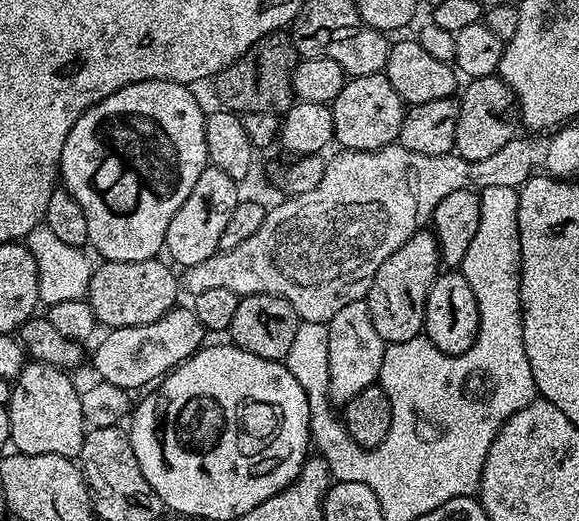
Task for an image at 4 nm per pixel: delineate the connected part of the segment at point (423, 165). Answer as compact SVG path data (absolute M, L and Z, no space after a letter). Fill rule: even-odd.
M555 131L550 133L535 133L531 139L522 139L516 137L509 141L509 145L497 149L497 153L493 153L493 157L485 157L485 161L473 161L470 163L467 159L454 153L450 155L426 155L425 153L413 153L409 149L392 145L383 147L379 151L349 151L340 150L340 155L335 155L332 159L326 160L323 168L323 176L317 189L309 189L309 193L301 193L284 198L284 203L279 203L274 208L268 210L265 221L261 225L261 229L257 229L257 233L253 233L253 237L249 237L246 241L241 241L241 245L237 245L237 249L232 251L216 251L213 257L209 257L205 261L201 261L201 265L193 265L186 268L181 275L181 287L184 292L188 291L188 296L194 297L197 293L205 293L205 289L233 289L233 293L239 296L244 295L276 295L285 301L289 301L289 305L293 305L293 309L298 313L302 322L315 322L328 324L335 313L340 312L345 305L350 302L366 300L371 286L373 285L373 277L377 273L377 269L381 269L381 265L385 265L385 261L389 257L393 257L393 253L397 253L397 249L401 249L401 245L405 245L405 241L409 241L409 237L413 237L419 231L424 230L428 226L432 213L437 209L437 205L445 197L449 197L449 193L457 193L457 189L482 189L489 185L505 185L506 187L520 188L526 179L530 179L534 174L548 175L553 178L553 171L549 167L549 149L553 145L553 141L557 139Z

